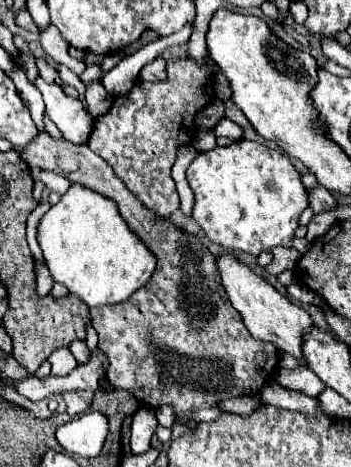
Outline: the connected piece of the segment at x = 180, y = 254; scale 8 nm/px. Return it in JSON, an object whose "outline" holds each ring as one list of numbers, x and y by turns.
{"outline":[[38,129,36,141,32,141,32,145,26,145,24,151,20,151,20,155,28,165,50,169,58,175,72,179,74,183,82,183,102,193,104,197,110,197,116,203,120,215,124,217,128,229,132,229,158,259,156,271,148,281,148,285,140,287,126,303,100,305,90,309,92,325,98,333,98,349,104,351,110,361,106,375,114,389,130,391,146,407,156,409,160,405,172,405,176,415,192,413,194,417,190,421,190,427,194,427,198,421,214,421,216,417,224,415,224,411,216,407,218,401,242,395,256,395,260,387,276,375,278,349,272,343,256,341,248,333,248,329,240,319,240,313,236,313,236,309,230,305,226,297,220,273,216,269,216,257,208,251,206,245,200,247,196,235,184,233,170,219,158,217,156,213,146,209,122,185,122,181,116,177,112,167,108,167,104,159,100,159,94,151,90,151,88,145,74,145,66,139,54,139,46,129]]}

